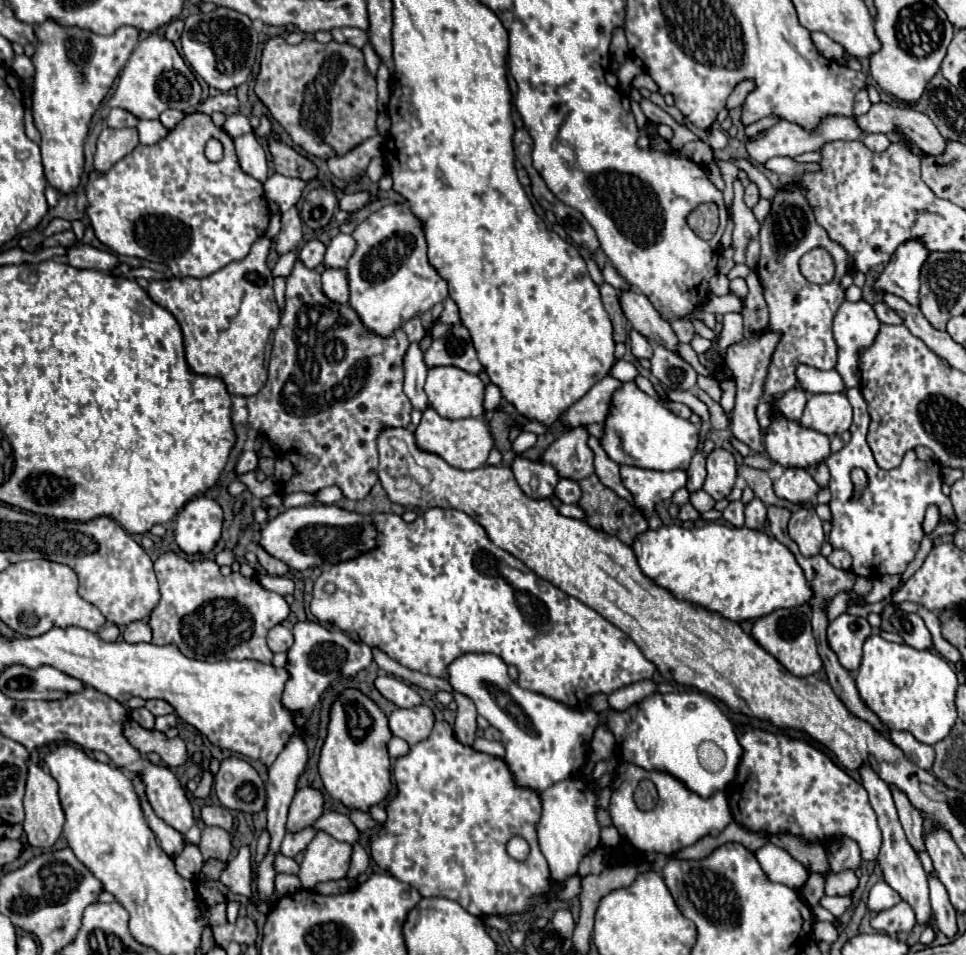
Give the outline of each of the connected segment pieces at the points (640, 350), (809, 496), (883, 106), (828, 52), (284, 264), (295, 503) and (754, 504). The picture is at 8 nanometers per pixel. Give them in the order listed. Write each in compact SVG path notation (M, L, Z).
M632 329L630 339L632 339L632 353L636 359L650 359L652 357L652 345L644 335L640 335L638 331Z
M786 467L782 477L774 481L774 493L780 499L786 499L790 503L806 505L816 499L818 493L818 483L810 475L808 469L800 467Z
M876 103L866 115L856 117L862 133L892 133L900 131L904 137L914 141L926 155L942 155L946 151L946 139L940 135L936 125L908 107L892 107L888 103Z
M816 31L812 33L812 41L816 45L816 49L826 57L826 59L832 59L832 61L840 61L844 57L844 47L836 41L832 41L828 35Z
M292 249L292 251L284 253L284 255L280 255L280 259L278 259L278 263L276 263L276 267L274 267L272 273L274 273L274 275L282 275L282 277L286 277L286 275L290 273L290 269L292 269L296 257L298 257L298 249Z
M290 493L286 497L282 497L282 507L290 509L290 507L300 507L300 505L308 505L314 501L314 495L308 493Z
M758 497L746 505L746 525L750 529L762 529L766 525L766 505Z

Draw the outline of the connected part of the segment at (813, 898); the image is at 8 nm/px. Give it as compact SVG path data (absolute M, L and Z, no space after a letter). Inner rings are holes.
M810 875L808 881L804 883L804 887L800 889L802 901L804 901L806 905L814 907L814 905L820 903L822 895L824 895L824 879L822 879L822 875Z

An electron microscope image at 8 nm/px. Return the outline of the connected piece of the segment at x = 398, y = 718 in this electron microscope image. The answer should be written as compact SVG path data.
M426 705L410 707L410 709L394 709L388 717L390 731L404 739L408 745L416 745L424 737L428 737L434 725L434 713Z

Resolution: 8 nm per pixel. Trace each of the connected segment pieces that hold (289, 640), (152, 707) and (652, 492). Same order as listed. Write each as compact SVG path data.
M276 625L268 631L268 647L276 653L276 651L288 651L294 643L294 635L288 627L284 625Z
M150 699L150 701L146 701L146 709L148 709L148 711L150 711L154 717L174 713L172 705L168 705L166 701L160 701L160 699Z
M620 465L620 477L624 487L634 495L636 505L646 513L650 529L660 529L662 521L654 511L658 501L670 499L672 493L686 485L684 471L650 471L632 465Z

